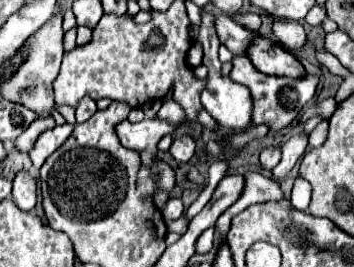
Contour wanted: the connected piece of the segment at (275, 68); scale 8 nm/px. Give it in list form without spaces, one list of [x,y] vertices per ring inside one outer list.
[[[255,33],[255,47],[247,51],[247,57],[251,59],[253,67],[265,75],[301,77],[305,73],[303,65],[293,57],[291,51],[287,51],[281,43],[261,37],[259,33]]]

